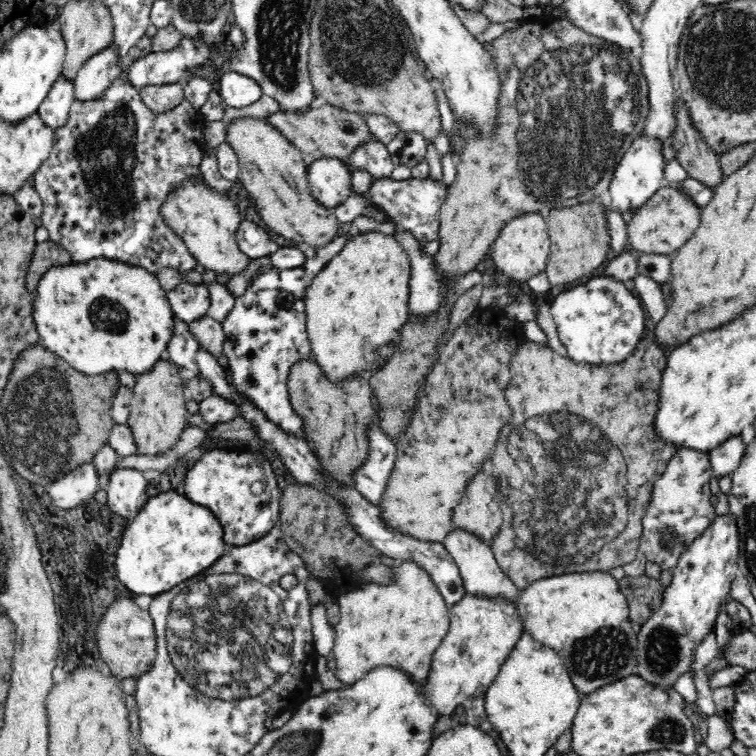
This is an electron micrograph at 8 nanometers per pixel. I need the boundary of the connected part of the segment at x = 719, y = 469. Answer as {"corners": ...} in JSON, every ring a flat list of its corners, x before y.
{"corners":[[740,435,732,436,729,440,722,442,720,446,712,448,708,455,714,473,713,476,720,479,734,473,734,470,737,470,742,463,742,458,748,448,748,444]]}

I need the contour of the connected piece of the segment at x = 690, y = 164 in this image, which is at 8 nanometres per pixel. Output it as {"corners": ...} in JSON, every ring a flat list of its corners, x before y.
{"corners":[[678,93,673,98,673,115,673,158,686,170,689,177,701,180,714,188,724,177,719,165,719,155,710,150,706,139,702,138,700,131,692,124,690,109]]}

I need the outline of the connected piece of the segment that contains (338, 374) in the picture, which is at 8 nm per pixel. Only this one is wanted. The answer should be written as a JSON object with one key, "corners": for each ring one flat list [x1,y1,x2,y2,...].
{"corners":[[378,230,360,231,350,235,338,251,311,280,305,292,305,327,312,356,322,371,337,381,350,375,366,376,375,365,375,348,394,338,406,324,410,263,408,255,393,235]]}

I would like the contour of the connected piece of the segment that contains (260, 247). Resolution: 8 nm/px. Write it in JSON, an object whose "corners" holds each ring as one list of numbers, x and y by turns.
{"corners":[[242,220,236,232,238,247,252,259,269,256,279,246,270,239,268,232,249,220]]}

